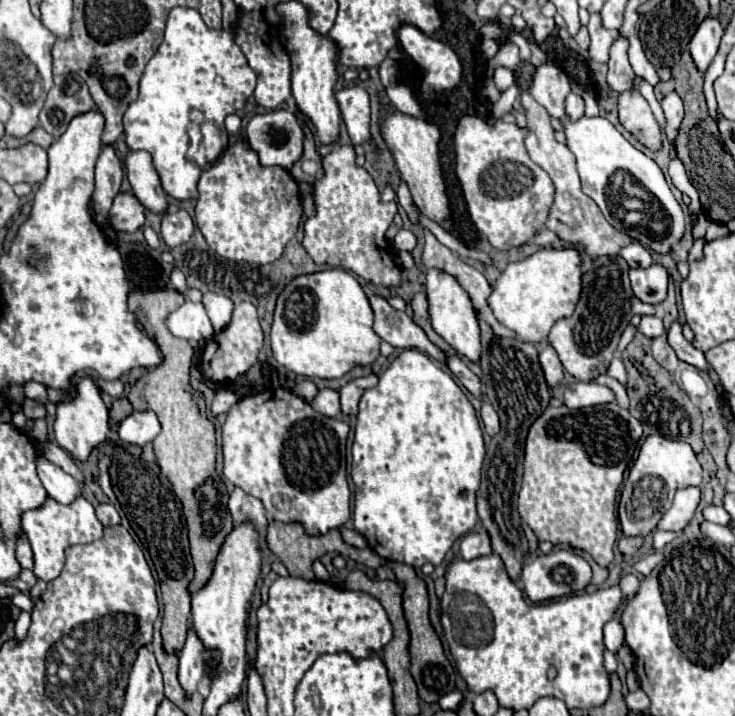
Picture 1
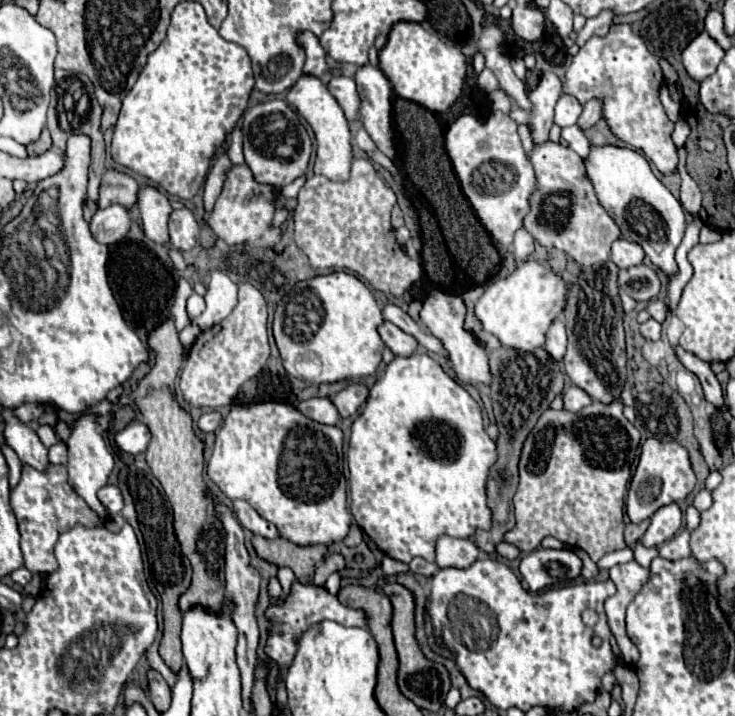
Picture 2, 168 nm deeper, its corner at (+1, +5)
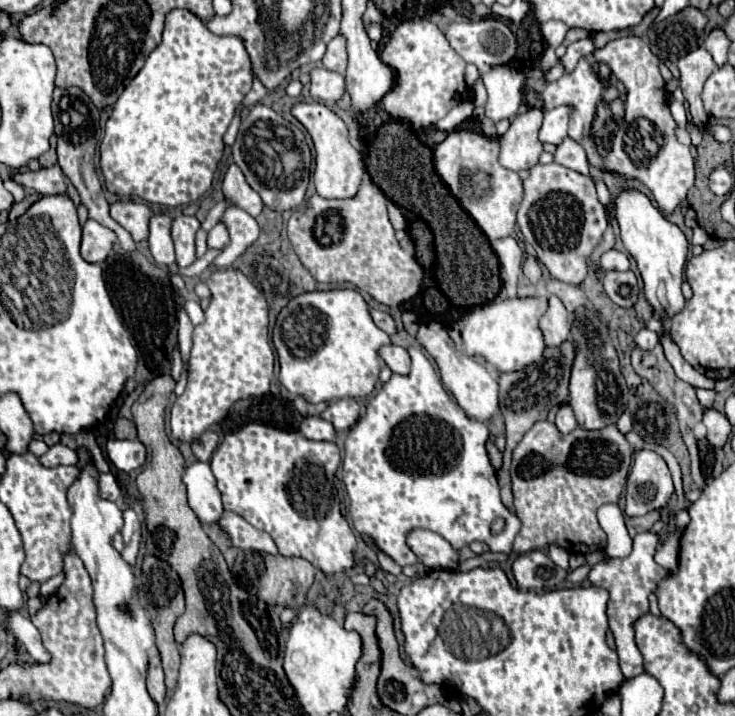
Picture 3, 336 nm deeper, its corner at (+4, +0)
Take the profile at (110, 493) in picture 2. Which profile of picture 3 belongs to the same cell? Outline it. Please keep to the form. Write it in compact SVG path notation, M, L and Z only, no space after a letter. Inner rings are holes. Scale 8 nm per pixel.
M99 473L97 481L99 481L99 493L101 493L103 499L119 501L121 489L119 489L119 485L117 485L117 481L115 481L115 477L111 473Z

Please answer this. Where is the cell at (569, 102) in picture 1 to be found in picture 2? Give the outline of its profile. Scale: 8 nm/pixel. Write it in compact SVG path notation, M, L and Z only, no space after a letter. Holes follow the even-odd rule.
M562 94L560 100L556 102L556 116L554 116L554 122L564 128L564 126L572 126L576 124L576 120L580 118L582 114L582 104L570 96L570 94Z

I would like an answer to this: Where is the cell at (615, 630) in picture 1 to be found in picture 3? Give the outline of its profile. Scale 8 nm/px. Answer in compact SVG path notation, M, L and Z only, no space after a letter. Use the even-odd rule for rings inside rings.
M645 531L633 537L633 551L625 559L603 559L601 563L595 563L587 575L587 581L595 587L603 587L609 591L609 627L615 635L617 643L617 653L619 653L619 663L625 679L631 679L643 671L643 657L641 651L635 645L635 629L633 623L649 613L649 595L657 587L657 581L667 575L667 569L655 563L653 555L657 549L659 537Z

